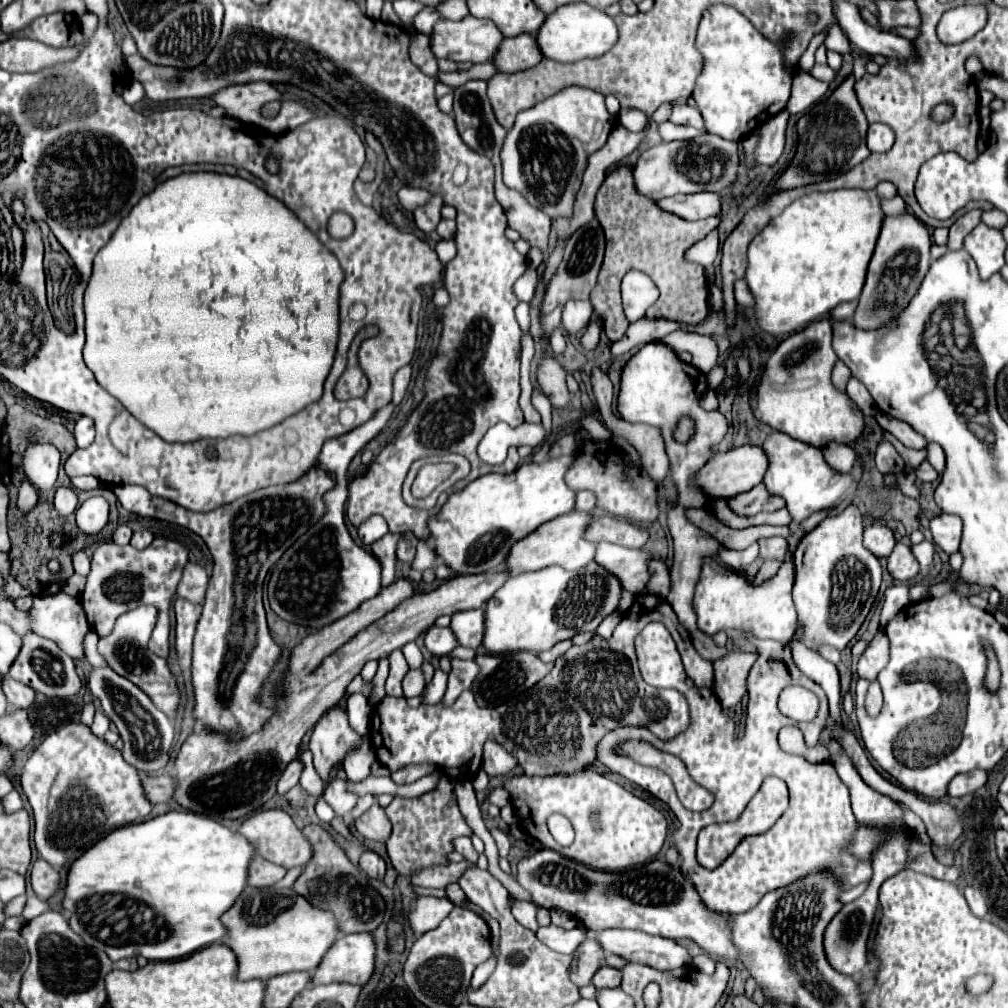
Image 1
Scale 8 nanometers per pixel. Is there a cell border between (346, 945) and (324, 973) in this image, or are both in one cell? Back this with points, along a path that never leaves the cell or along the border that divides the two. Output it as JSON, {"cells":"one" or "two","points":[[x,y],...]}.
{"cells":"one","points":[[333,959]]}

